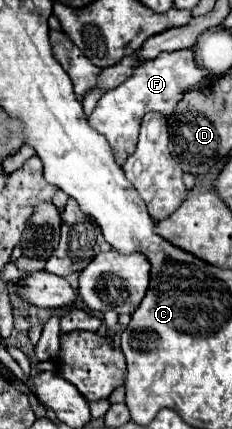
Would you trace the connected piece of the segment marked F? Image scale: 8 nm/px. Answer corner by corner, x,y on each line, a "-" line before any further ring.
177,50
177,52
161,52
155,60
145,62
135,70
131,78
127,78
121,86
115,90
109,90
105,96
99,98
97,108
93,110
89,118
89,126
103,134
115,154
115,162
123,164
137,146
139,126
147,112
159,112
161,116
167,116
175,110
177,102
183,98
183,88
199,84
207,76
205,68
195,68
195,56
193,50

